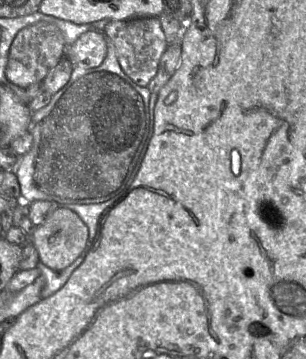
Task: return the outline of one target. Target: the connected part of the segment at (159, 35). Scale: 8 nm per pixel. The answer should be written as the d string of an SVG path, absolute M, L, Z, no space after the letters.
M158 17L112 20L106 23L102 32L112 41L124 73L137 85L147 87L158 72L160 59L168 47Z

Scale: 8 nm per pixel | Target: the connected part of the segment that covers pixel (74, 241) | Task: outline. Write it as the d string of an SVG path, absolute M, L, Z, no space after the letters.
M65 207L57 208L30 236L39 262L61 271L83 252L88 241L88 228L81 218Z

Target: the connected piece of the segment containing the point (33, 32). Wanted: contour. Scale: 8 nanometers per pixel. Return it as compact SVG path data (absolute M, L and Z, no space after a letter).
M39 21L26 26L17 33L10 46L5 75L11 83L27 89L42 82L49 71L65 57L65 51L64 36L55 24Z

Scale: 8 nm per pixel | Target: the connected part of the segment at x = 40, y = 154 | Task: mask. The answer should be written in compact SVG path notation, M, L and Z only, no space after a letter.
M74 66L62 96L39 123L40 144L34 163L36 187L61 198L59 204L94 204L117 199L134 180L151 140L149 127L150 94L145 98L124 78L97 68Z

